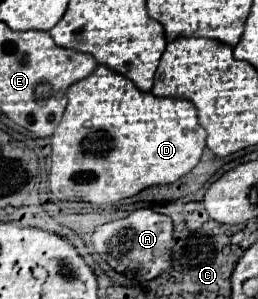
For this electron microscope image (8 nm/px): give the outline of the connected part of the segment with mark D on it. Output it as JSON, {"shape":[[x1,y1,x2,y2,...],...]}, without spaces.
{"shape":[[99,64,93,74,89,74,87,78,71,84,71,88,67,88,67,100,69,102,67,102,67,108,63,112,63,118,61,118,59,126,55,128,55,132,51,136,51,148,53,148,53,152,51,152,51,174,49,174,49,184,51,186,49,186,49,190,51,190,51,194,57,200,85,200,85,202,91,202,91,204,97,204,97,206,105,208,105,204,115,204,121,198,135,196,137,192,141,192,147,186,171,184,175,180,179,180,181,176,185,176,189,170,193,170,197,166,197,162,199,162,199,158,203,154,203,148,205,148,205,130,197,122,195,106,189,100,171,98,171,96,159,98,159,96,153,96,151,92,141,92,129,78,113,72,109,66]]}

